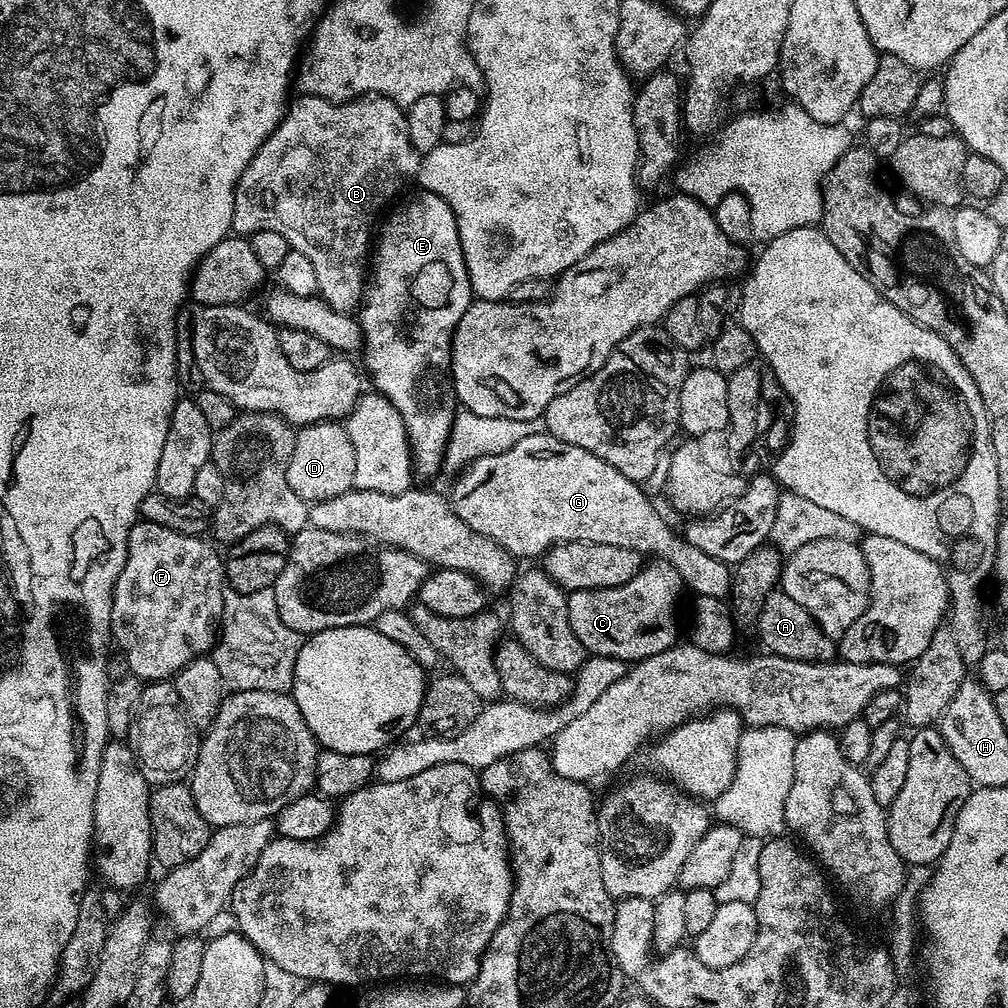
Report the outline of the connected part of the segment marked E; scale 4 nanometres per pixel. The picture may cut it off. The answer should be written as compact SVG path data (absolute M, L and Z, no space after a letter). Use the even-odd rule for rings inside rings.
M421 191L420 196L404 204L388 221L383 221L370 260L370 279L358 309L362 333L364 364L372 375L375 391L388 397L404 420L408 431L410 460L420 472L436 472L445 463L445 448L454 432L452 408L440 393L435 380L436 368L447 369L452 355L452 333L474 301L472 283L460 249L456 219L448 203L433 192Z

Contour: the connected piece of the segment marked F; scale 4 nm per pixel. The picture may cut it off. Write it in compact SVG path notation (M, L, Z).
M143 518L130 530L128 557L112 593L112 634L115 647L124 651L127 671L141 682L175 677L193 659L211 653L218 639L226 591L225 561L216 553L217 545L206 541L204 536L178 534Z

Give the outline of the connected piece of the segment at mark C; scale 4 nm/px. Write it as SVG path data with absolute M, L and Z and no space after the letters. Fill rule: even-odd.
M645 563L625 584L612 588L578 588L567 593L572 633L592 656L635 662L662 654L677 643L676 603L685 587L674 566Z

